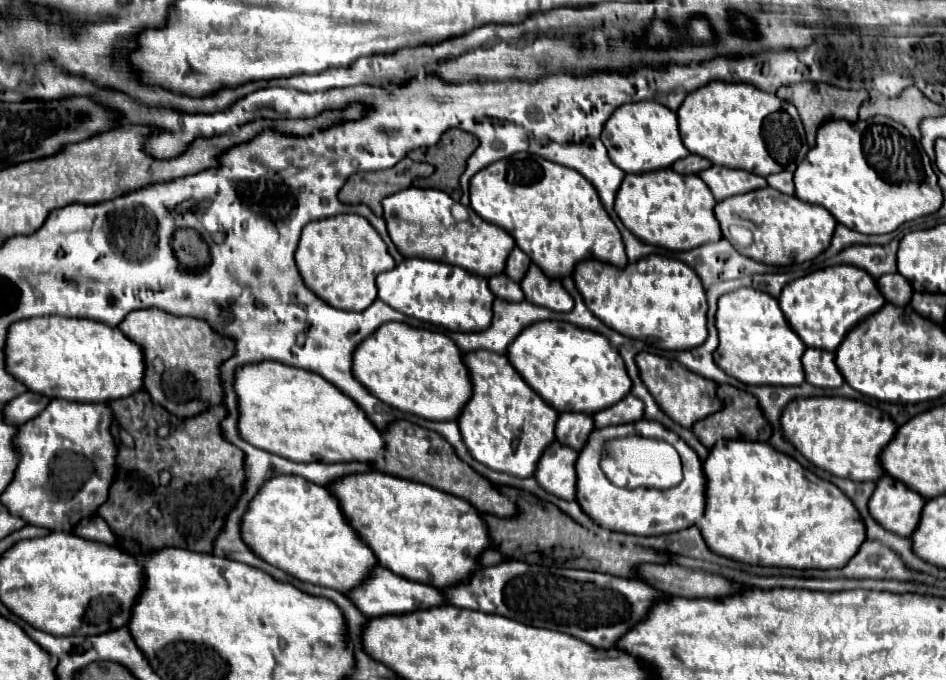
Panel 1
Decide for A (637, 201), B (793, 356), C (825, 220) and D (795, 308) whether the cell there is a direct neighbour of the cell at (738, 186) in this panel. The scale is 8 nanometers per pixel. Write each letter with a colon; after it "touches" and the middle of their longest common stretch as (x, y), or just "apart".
A: touches (707, 187)
B: apart
C: touches (741, 193)
D: apart

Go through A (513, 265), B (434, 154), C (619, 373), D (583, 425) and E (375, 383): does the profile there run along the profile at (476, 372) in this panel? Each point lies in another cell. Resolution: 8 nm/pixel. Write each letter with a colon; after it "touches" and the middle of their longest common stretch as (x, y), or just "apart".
A: apart
B: apart
C: touches (530, 385)
D: touches (555, 427)
E: touches (471, 383)

